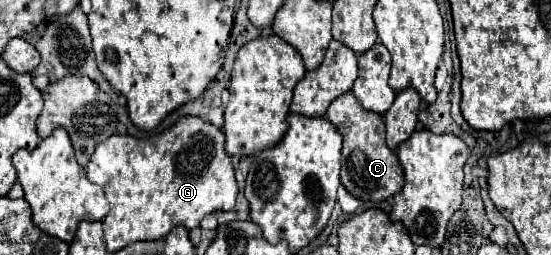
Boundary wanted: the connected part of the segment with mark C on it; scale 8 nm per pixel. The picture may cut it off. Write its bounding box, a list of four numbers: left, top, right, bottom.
[326,92,404,202]

